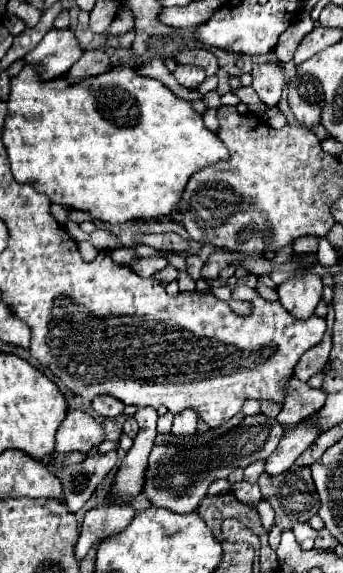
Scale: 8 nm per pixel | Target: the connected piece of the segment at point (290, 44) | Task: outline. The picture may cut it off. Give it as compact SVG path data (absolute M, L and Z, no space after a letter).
M310 16L304 18L294 18L294 22L288 26L288 30L284 34L280 34L280 40L274 48L278 62L290 62L298 44L302 42L302 38L306 34L310 34L310 30L314 28L314 22Z

